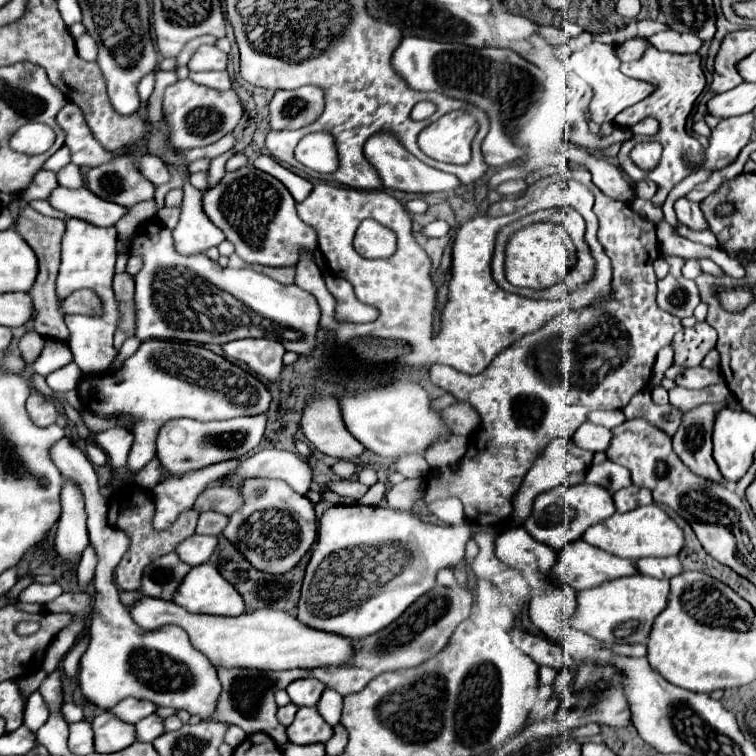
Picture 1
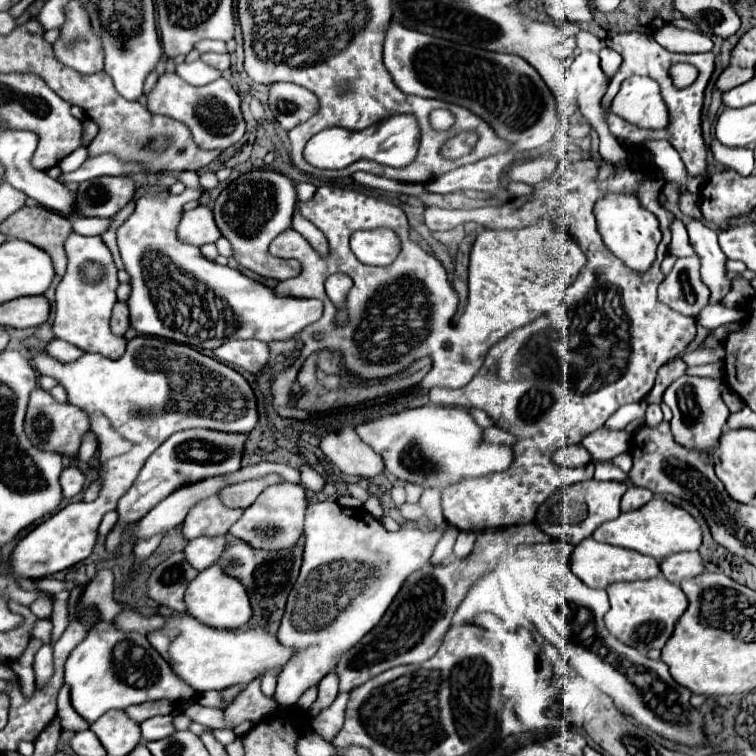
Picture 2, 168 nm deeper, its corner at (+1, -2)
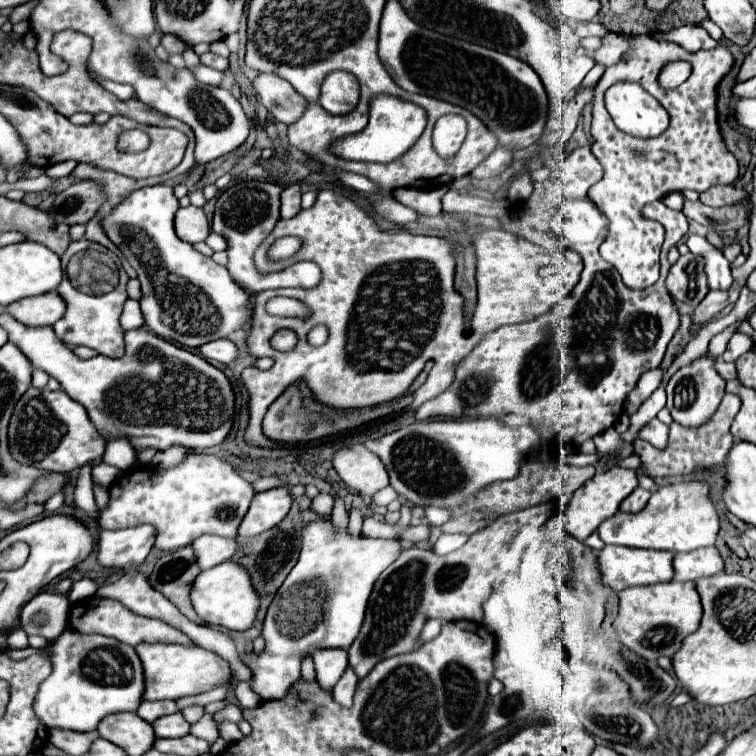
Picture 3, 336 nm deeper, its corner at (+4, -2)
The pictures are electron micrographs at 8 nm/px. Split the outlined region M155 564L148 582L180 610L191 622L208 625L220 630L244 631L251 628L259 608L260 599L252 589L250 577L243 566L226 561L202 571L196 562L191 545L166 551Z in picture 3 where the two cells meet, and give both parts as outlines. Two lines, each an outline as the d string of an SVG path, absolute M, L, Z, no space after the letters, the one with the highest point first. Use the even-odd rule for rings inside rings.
M192 546L166 551L156 563L153 573L148 576L151 587L171 601L183 617L204 625L190 600L192 584L195 577L202 572L196 562Z
M231 561L217 564L211 569L200 572L190 589L190 600L195 613L204 625L227 632L251 628L260 606L260 599L252 589L247 570Z

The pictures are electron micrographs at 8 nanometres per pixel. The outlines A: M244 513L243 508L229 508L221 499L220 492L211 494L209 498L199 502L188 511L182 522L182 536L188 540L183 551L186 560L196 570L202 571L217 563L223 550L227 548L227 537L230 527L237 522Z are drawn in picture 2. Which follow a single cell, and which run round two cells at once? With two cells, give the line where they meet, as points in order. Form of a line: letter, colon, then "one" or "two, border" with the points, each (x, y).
A: two, border (225, 536), (200, 535), (193, 537), (189, 541)

